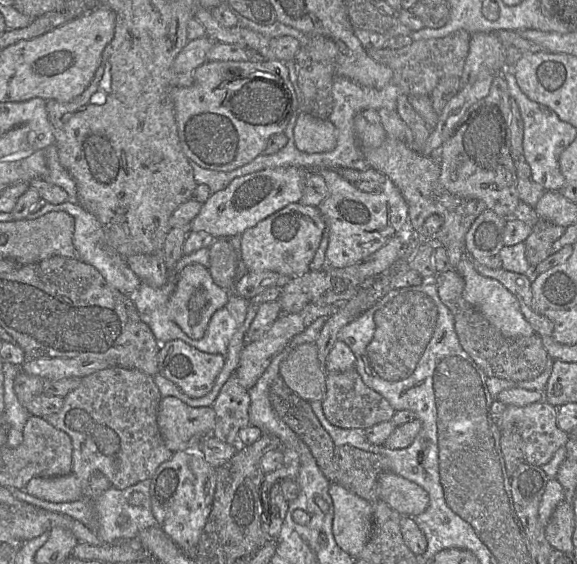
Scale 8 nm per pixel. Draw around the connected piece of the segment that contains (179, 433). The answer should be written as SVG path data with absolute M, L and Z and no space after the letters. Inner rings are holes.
M162 397L157 422L165 445L173 453L184 450L193 437L212 435L216 413L211 407L194 408L176 397Z

